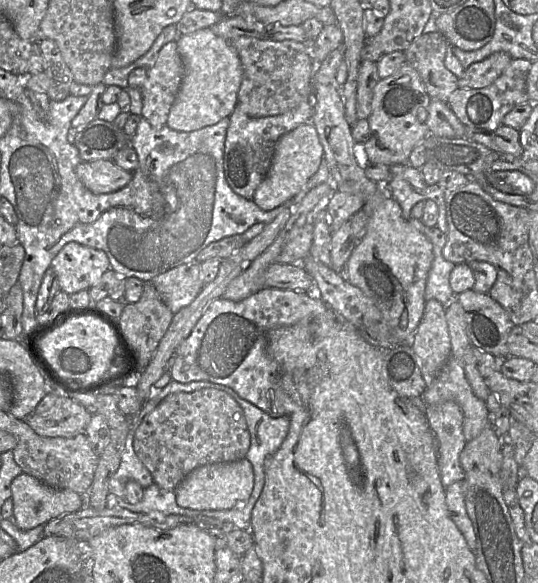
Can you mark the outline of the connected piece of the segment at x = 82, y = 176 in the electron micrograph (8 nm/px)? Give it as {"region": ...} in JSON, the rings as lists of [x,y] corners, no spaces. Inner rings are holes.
{"region":[[[113,160],[82,161],[76,175],[94,194],[106,194],[124,188],[132,180],[132,172],[119,167]]]}

